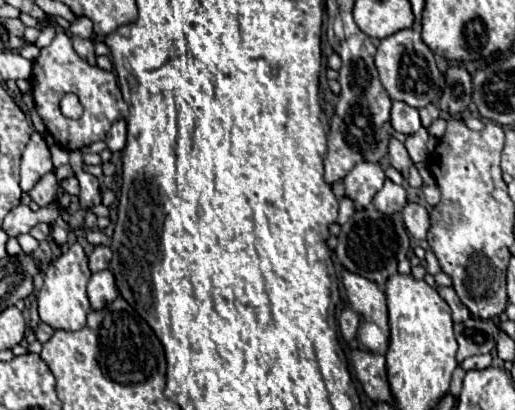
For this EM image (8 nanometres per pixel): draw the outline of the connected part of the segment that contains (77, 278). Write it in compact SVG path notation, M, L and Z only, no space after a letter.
M76 242L68 248L66 254L58 256L48 272L44 274L44 286L38 292L38 314L40 320L50 324L54 330L78 330L86 324L86 316L92 310L90 300L86 294L86 284L90 280L92 272L88 268L88 256L84 248Z

